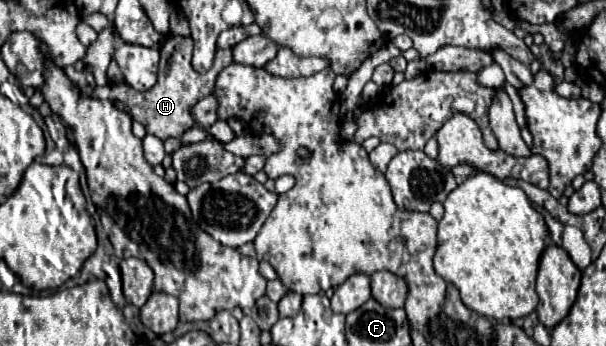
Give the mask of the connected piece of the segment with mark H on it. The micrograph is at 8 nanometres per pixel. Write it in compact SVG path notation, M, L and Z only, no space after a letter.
M169 36L161 48L161 66L159 66L159 80L151 90L145 92L137 92L127 84L119 84L119 86L111 86L111 98L117 98L125 104L129 104L131 114L135 120L139 120L147 134L157 136L159 140L167 140L167 138L175 138L179 134L183 134L185 130L193 128L195 118L193 118L193 106L203 100L205 96L209 96L213 92L215 86L215 78L217 74L233 62L233 54L231 48L227 50L217 50L215 54L215 62L211 66L211 70L207 70L205 74L199 74L193 66L191 66L191 52L193 52L193 38L191 36Z

